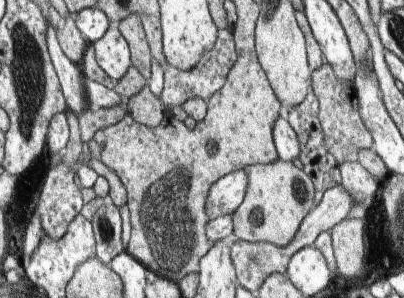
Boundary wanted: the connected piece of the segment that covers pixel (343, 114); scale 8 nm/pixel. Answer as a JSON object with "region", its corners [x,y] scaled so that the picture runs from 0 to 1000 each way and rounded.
{"region":[[[804,211],[795,228],[772,242],[770,275],[777,315],[787,322],[787,396],[797,423],[797,450],[802,450],[802,490],[812,493],[812,510],[827,523],[842,557],[856,544],[884,540],[891,503],[923,493],[923,466],[901,403],[889,389],[874,282],[861,282],[856,268],[837,268],[824,252],[824,235],[812,211]]]}

